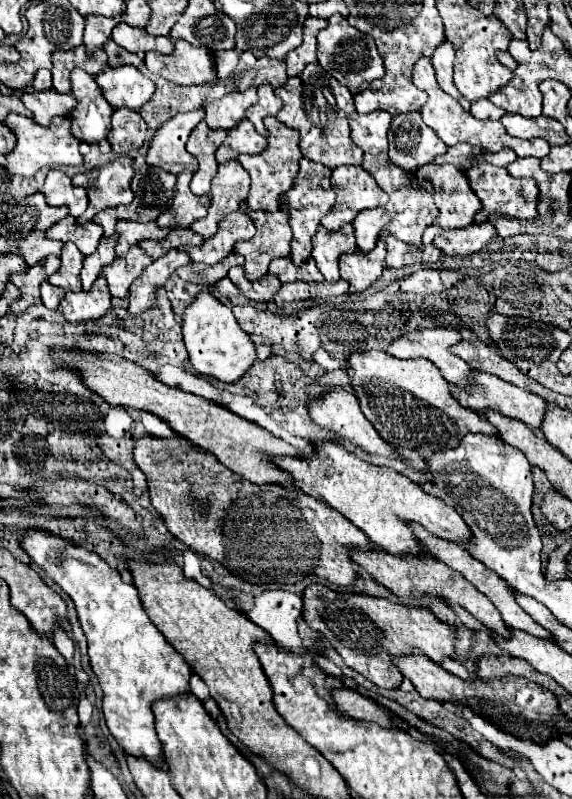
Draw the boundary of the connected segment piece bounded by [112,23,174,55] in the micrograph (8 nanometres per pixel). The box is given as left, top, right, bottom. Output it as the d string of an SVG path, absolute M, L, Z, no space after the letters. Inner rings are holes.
M120 23L112 29L112 39L126 51L138 53L138 51L160 51L164 55L172 53L174 43L170 37L154 37L148 35L144 29L128 27L126 23Z

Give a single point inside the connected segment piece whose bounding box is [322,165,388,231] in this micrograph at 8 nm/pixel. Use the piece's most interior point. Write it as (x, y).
(355, 190)

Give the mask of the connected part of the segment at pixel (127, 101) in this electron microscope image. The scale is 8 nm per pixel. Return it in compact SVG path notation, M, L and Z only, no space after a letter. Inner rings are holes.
M132 65L106 69L98 73L94 79L102 89L106 101L114 109L128 107L138 111L154 93L154 83Z

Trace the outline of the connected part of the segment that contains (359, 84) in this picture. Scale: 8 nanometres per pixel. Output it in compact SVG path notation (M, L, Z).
M332 15L328 19L328 27L318 35L318 65L338 79L340 85L348 87L352 95L368 89L368 85L386 73L384 61L376 49L372 35L366 35L352 25L342 15Z

